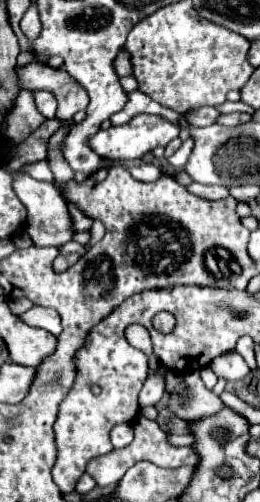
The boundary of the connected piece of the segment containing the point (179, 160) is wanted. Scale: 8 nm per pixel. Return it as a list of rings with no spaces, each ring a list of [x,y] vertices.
[[[188,139],[188,141],[184,141],[184,143],[182,143],[182,147],[180,147],[172,157],[168,157],[168,163],[176,169],[176,173],[184,171],[186,161],[188,161],[188,157],[190,157],[190,153],[192,153],[192,147],[194,147],[194,141],[192,141],[192,139]]]

